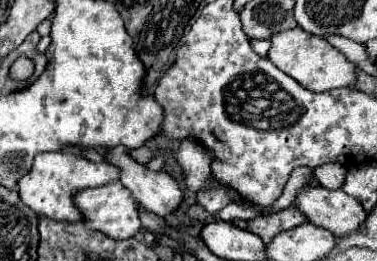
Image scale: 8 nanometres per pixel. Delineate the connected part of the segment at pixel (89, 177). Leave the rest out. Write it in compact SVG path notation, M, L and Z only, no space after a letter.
M39 153L33 169L19 179L19 197L37 215L51 217L65 223L85 223L85 215L75 205L77 191L89 187L101 187L119 179L119 169L111 163L93 163L75 153Z

